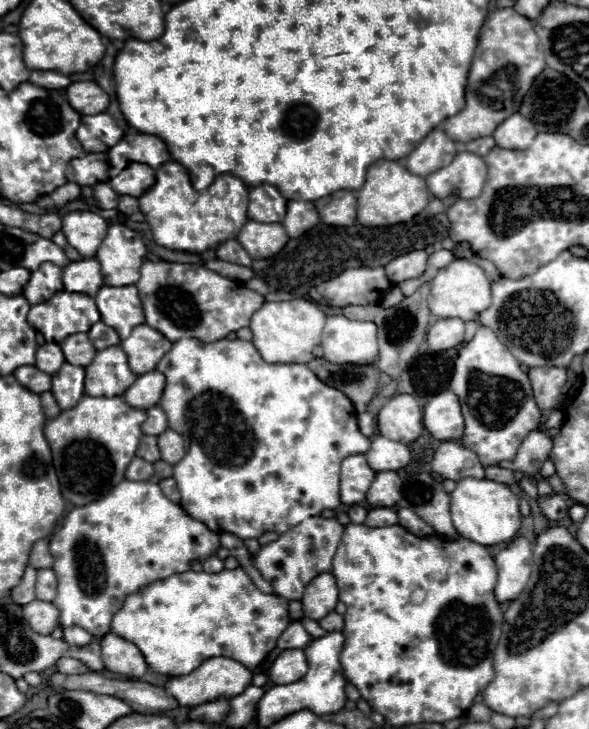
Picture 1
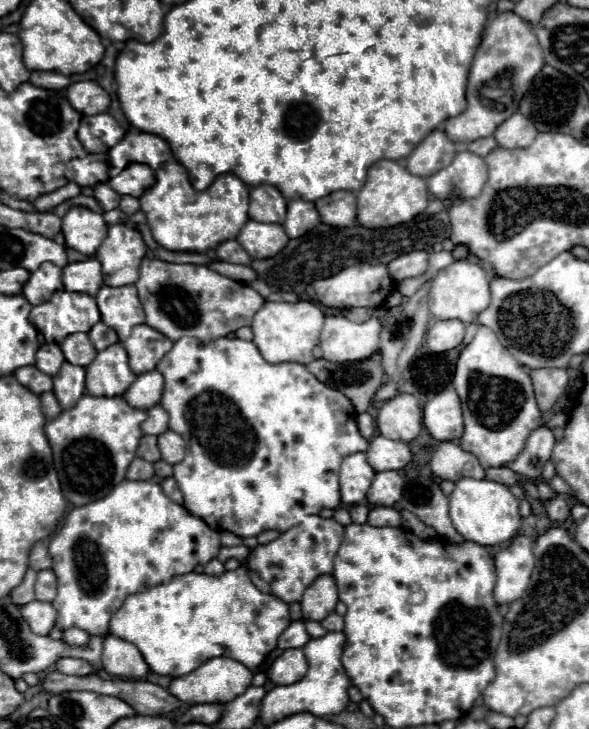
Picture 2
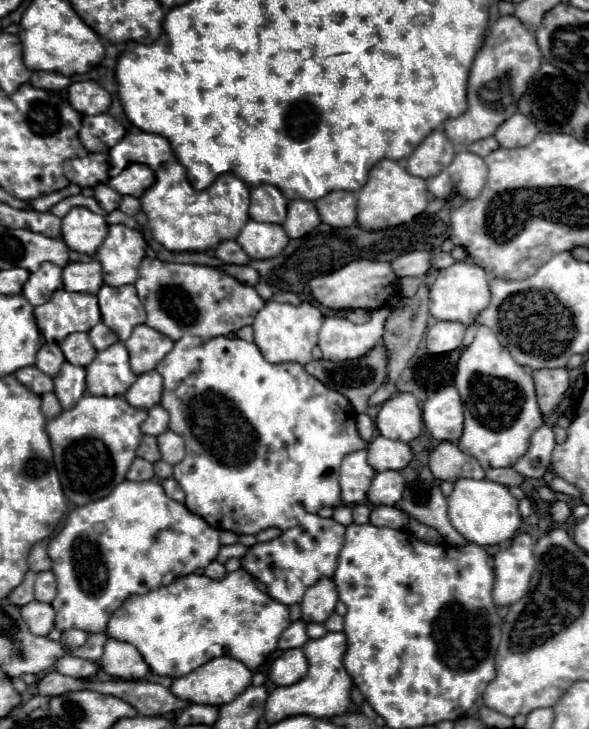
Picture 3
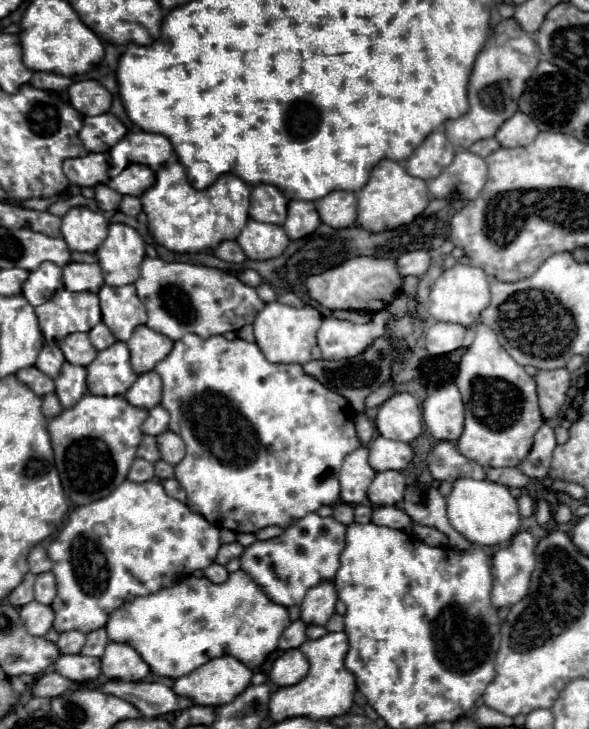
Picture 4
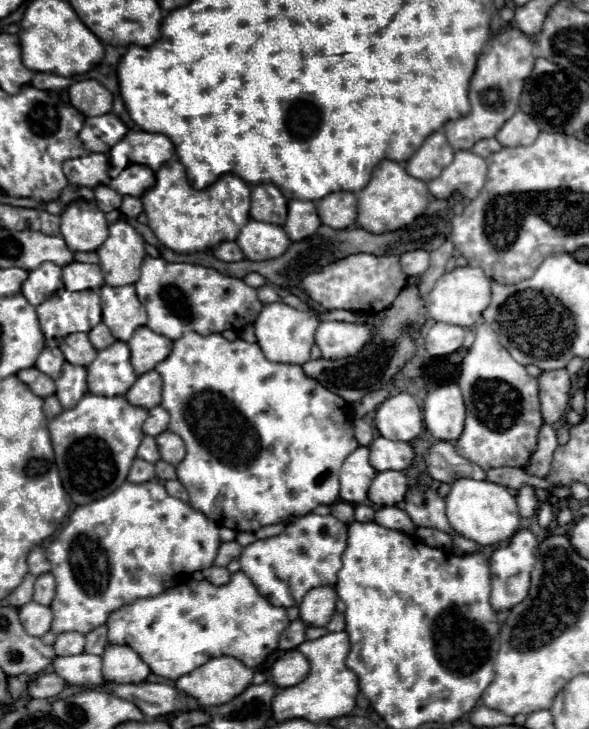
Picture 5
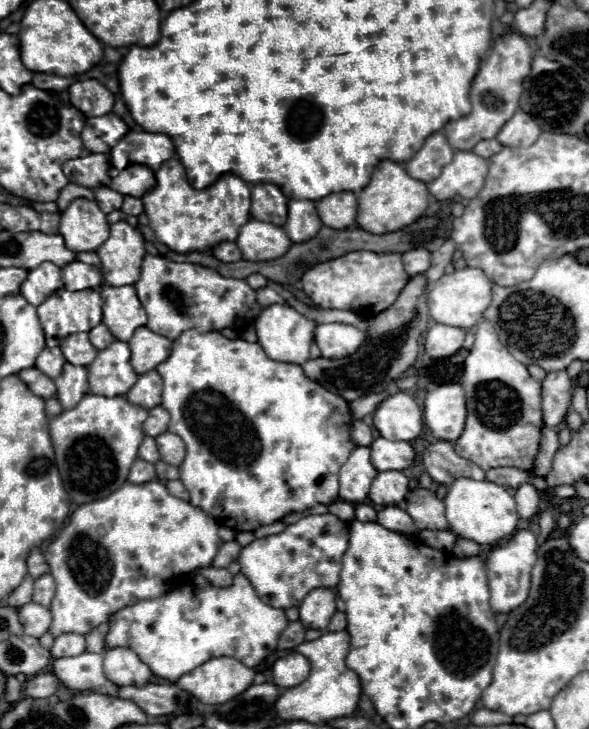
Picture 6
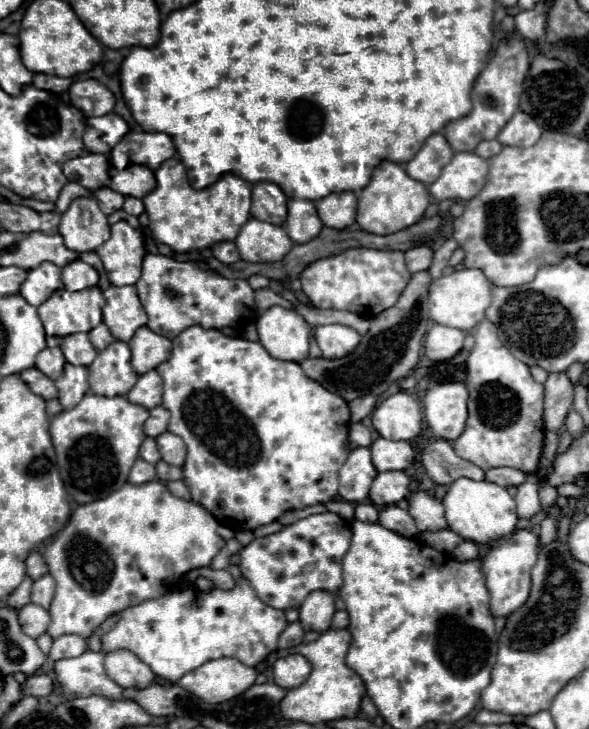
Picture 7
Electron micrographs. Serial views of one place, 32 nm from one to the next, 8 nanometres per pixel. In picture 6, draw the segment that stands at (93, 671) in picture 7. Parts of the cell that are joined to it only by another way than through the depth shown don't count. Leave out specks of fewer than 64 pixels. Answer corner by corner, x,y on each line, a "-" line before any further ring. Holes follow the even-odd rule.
84,652
72,658
54,660
54,674
66,690
84,694
84,692
100,692
106,696
116,696
118,686
112,684
102,670
102,654

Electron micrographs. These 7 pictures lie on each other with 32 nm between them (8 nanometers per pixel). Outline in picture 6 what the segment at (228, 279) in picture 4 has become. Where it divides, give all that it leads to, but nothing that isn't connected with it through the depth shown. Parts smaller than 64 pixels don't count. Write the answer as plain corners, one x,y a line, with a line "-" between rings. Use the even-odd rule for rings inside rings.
146,254
140,280
134,286
148,314
146,326
152,328
152,332
168,336
170,340
176,340
176,336
190,328
198,328
200,332
234,328
236,320
244,318
246,324
252,322
260,312
256,292
246,284
246,280
224,278
216,270
200,264
178,264
164,256

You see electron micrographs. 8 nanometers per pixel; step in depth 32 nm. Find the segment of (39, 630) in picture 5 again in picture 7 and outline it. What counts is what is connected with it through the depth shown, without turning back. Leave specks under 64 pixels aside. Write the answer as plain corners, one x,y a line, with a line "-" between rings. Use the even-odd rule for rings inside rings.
26,604
20,612
20,626
24,628
24,632
32,638
38,638
40,634
46,632
48,624
50,624
50,614
48,610
36,606
36,604

